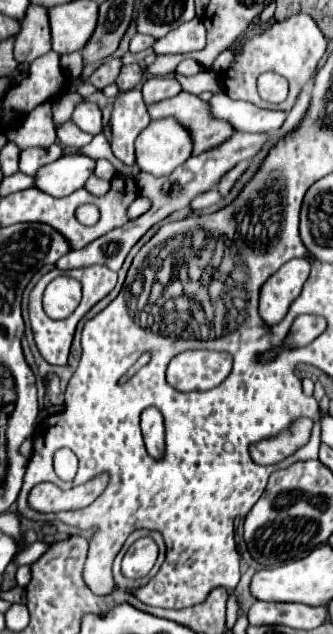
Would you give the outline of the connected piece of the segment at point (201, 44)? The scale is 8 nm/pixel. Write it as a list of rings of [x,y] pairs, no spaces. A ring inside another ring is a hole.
[[[193,18],[177,26],[167,36],[159,38],[153,44],[155,54],[185,54],[203,48],[205,48],[205,26],[199,18]]]

